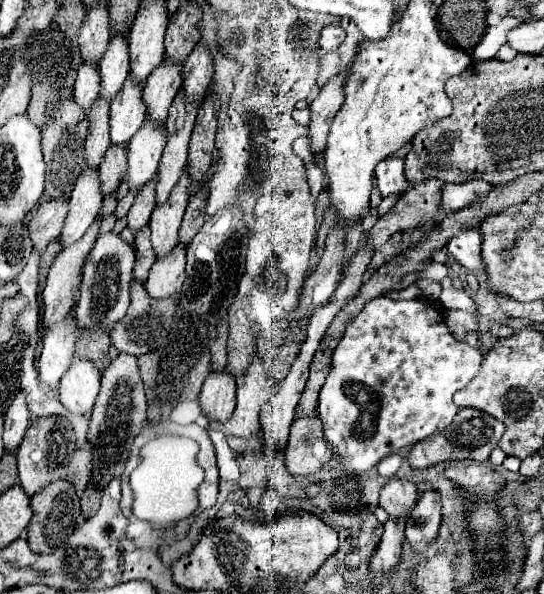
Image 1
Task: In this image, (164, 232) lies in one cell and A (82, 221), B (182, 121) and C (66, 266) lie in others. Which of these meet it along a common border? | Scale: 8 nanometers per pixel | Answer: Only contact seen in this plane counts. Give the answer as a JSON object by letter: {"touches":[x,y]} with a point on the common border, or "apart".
{"A":"apart","B":{"touches":[172,190]},"C":"apart"}

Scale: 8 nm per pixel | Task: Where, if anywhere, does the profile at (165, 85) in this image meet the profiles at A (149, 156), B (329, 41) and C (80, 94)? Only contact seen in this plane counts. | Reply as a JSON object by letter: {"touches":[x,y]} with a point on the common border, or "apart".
{"A":{"touches":[154,121]},"B":"apart","C":"apart"}

